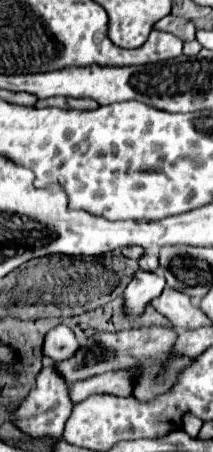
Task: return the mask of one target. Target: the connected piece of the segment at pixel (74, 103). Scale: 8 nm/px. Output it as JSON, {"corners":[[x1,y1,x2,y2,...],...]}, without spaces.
{"corners":[[65,99,65,107,69,107,69,109,97,109,99,103,93,99]]}

